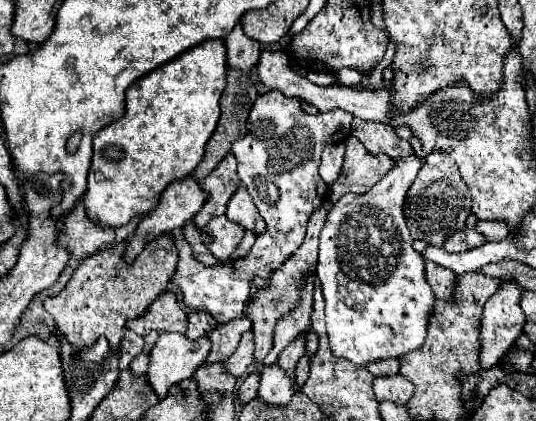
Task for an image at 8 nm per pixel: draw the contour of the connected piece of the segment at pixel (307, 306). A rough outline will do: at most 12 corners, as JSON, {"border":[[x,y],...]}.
{"border":[[305,279],[295,309],[277,321],[273,351],[263,365],[279,353],[301,331],[309,329],[313,311],[313,281]]}

